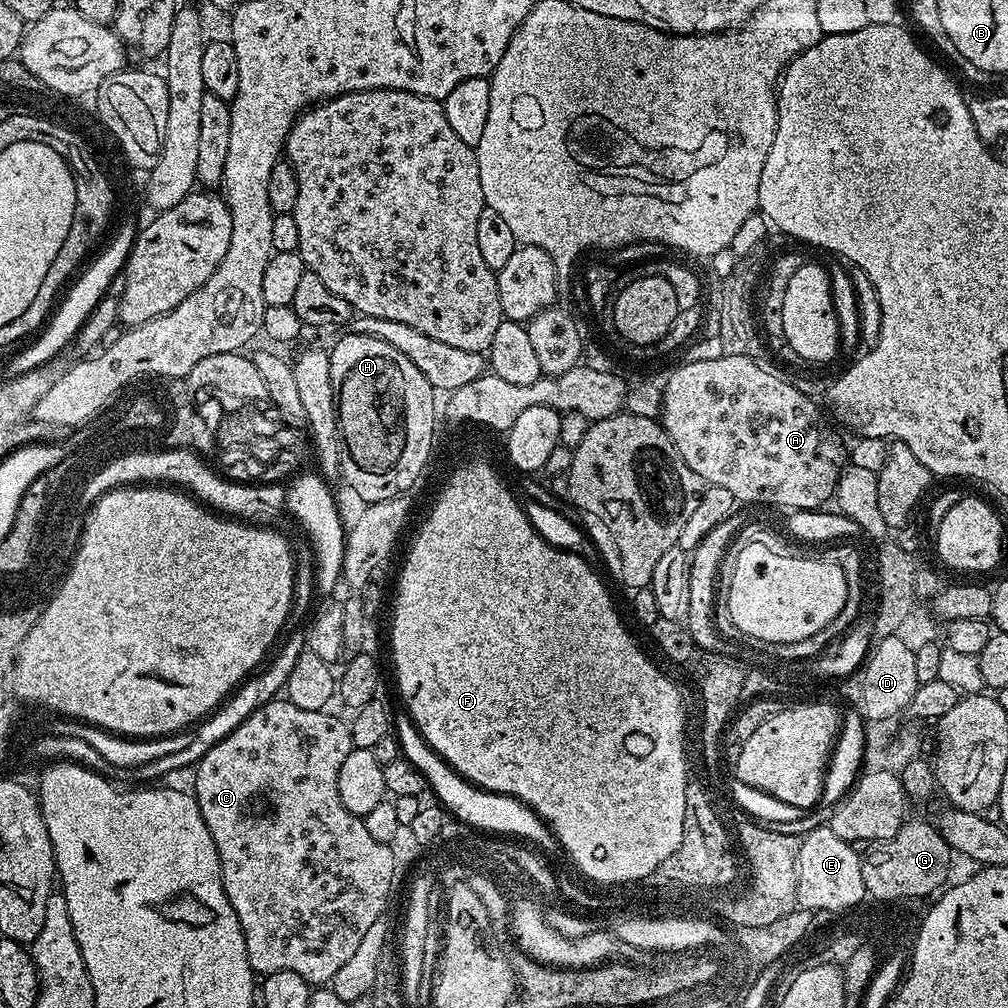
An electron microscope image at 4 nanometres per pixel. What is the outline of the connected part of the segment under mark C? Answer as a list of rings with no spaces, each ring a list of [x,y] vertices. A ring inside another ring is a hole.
[[[286,698],[272,700],[269,704],[264,704],[258,710],[254,710],[254,714],[250,714],[250,718],[243,720],[239,726],[225,738],[225,740],[219,740],[219,742],[217,742],[216,745],[205,754],[199,764],[195,765],[194,768],[194,772],[196,772],[196,788],[194,787],[194,795],[198,802],[198,806],[200,807],[202,818],[210,830],[210,838],[214,838],[214,846],[218,850],[218,858],[220,859],[220,877],[222,878],[224,889],[226,890],[226,898],[230,898],[230,906],[234,906],[234,914],[238,914],[238,922],[244,931],[244,937],[246,938],[246,954],[248,955],[248,961],[250,962],[253,973],[269,976],[278,970],[294,970],[294,974],[302,974],[302,978],[306,978],[309,985],[312,986],[324,986],[332,981],[338,970],[340,970],[341,967],[353,957],[353,953],[357,952],[357,947],[361,945],[366,930],[377,921],[380,915],[389,911],[390,907],[388,907],[388,899],[392,896],[392,879],[398,874],[398,867],[396,866],[394,856],[391,853],[390,844],[377,842],[377,840],[375,840],[366,830],[363,819],[354,814],[350,814],[350,810],[346,810],[346,806],[342,806],[342,802],[338,798],[338,770],[342,770],[342,762],[346,762],[346,754],[352,752],[352,730],[345,721],[343,724],[338,717],[331,716],[330,713],[331,711],[328,710],[322,712],[302,710],[299,706],[291,704]]]

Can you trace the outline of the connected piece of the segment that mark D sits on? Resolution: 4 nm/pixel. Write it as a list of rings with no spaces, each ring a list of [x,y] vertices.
[[[903,635],[882,636],[873,643],[862,667],[860,676],[859,711],[865,721],[895,720],[907,709],[914,698],[914,690],[920,683],[914,667],[915,647],[903,640]]]

